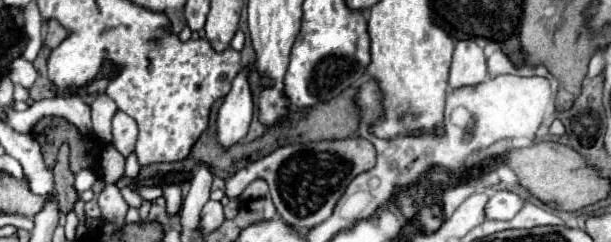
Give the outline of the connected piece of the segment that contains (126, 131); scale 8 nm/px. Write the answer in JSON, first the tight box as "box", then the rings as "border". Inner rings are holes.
{"box":[113,112,137,156],"border":[[[117,112],[113,118],[113,146],[123,154],[129,156],[135,150],[137,142],[137,122],[127,116],[125,112]]]}

